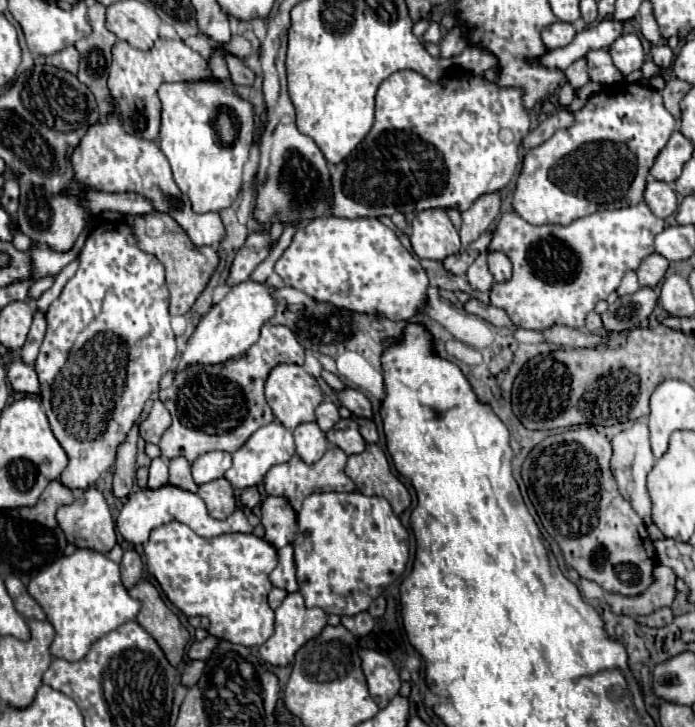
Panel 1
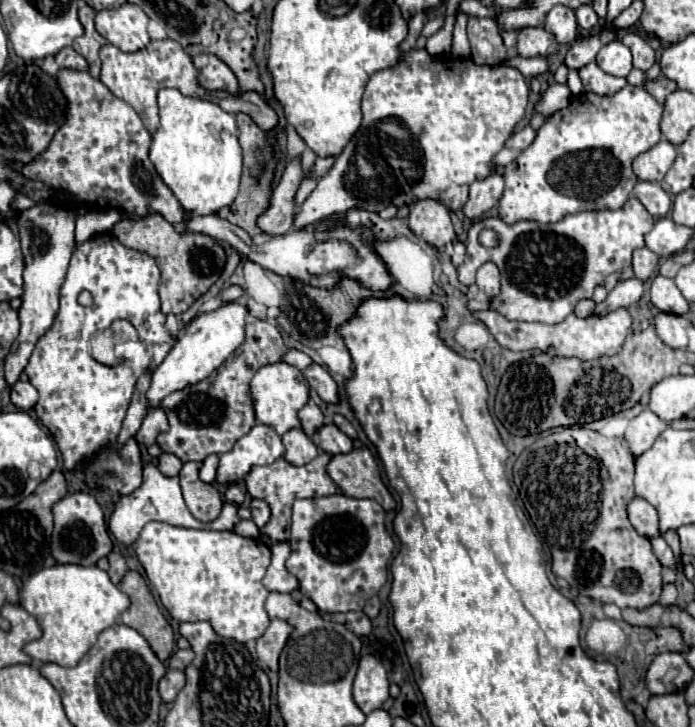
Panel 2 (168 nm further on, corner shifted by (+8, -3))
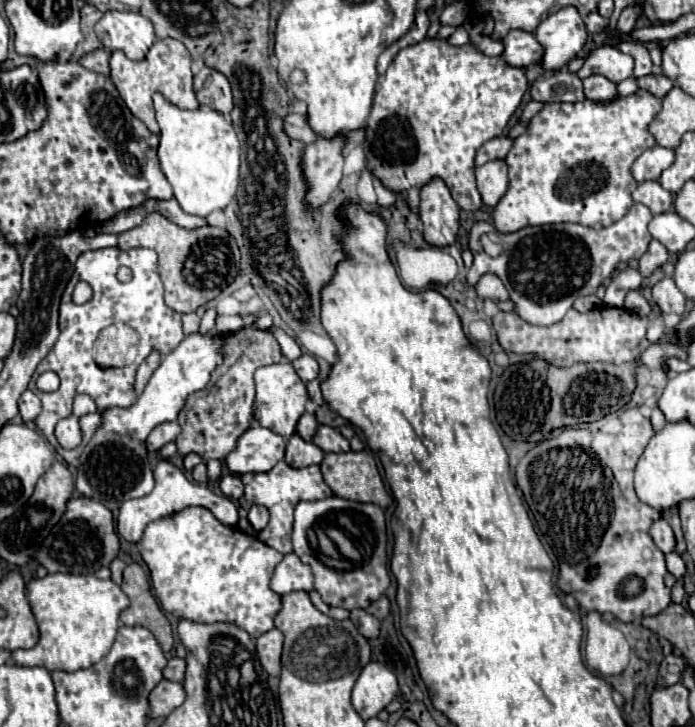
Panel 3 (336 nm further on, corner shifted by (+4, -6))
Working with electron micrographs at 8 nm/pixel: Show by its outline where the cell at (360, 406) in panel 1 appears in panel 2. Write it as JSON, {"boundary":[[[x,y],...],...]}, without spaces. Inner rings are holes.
{"boundary":[[[310,364],[304,370],[304,376],[306,376],[310,388],[314,388],[324,402],[336,402],[338,400],[338,386],[320,364]]]}

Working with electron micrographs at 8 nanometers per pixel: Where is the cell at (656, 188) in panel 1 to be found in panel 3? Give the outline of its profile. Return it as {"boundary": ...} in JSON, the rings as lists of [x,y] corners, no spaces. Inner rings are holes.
{"boundary":[[[644,181],[636,187],[636,191],[632,193],[632,199],[636,203],[646,205],[654,215],[666,213],[672,209],[672,195],[662,189],[662,185],[658,181]]]}

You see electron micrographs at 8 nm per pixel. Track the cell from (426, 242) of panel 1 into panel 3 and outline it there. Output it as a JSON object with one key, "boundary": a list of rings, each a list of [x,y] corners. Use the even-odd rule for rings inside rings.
{"boundary":[[[432,179],[428,185],[422,187],[420,191],[420,219],[424,225],[424,239],[434,245],[434,247],[448,247],[456,241],[458,235],[458,205],[454,203],[448,187],[444,185],[442,179]]]}

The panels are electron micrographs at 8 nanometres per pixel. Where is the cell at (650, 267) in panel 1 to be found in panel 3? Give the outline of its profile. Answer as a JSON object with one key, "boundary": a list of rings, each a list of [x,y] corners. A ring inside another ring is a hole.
{"boundary":[[[652,241],[648,251],[640,257],[640,275],[642,277],[650,277],[654,273],[654,269],[658,269],[660,265],[664,265],[668,261],[668,251],[660,241]]]}

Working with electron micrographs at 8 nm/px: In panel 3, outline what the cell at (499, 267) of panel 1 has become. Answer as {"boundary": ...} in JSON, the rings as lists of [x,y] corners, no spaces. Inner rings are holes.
{"boundary":[[[494,273],[482,275],[482,279],[476,283],[476,293],[480,299],[492,299],[492,301],[508,301],[508,291],[504,283]]]}

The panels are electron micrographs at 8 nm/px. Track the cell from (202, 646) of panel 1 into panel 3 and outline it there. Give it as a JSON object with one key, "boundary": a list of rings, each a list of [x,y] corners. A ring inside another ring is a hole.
{"boundary":[[[172,657],[164,669],[164,677],[170,681],[182,681],[184,673],[186,673],[186,661],[178,657]]]}

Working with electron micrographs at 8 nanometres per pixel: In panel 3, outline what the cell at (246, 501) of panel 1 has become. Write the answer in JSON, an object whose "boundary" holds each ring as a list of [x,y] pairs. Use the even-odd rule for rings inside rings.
{"boundary":[[[226,475],[220,479],[220,489],[226,497],[238,501],[242,495],[244,495],[244,487],[242,487],[242,481],[238,475]]]}

